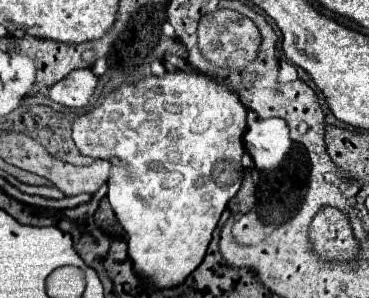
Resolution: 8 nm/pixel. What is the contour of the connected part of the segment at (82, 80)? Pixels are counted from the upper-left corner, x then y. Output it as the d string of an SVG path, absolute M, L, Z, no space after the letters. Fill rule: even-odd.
M75 69L49 89L49 99L65 107L79 109L91 101L95 87L97 77L93 75L91 69Z

